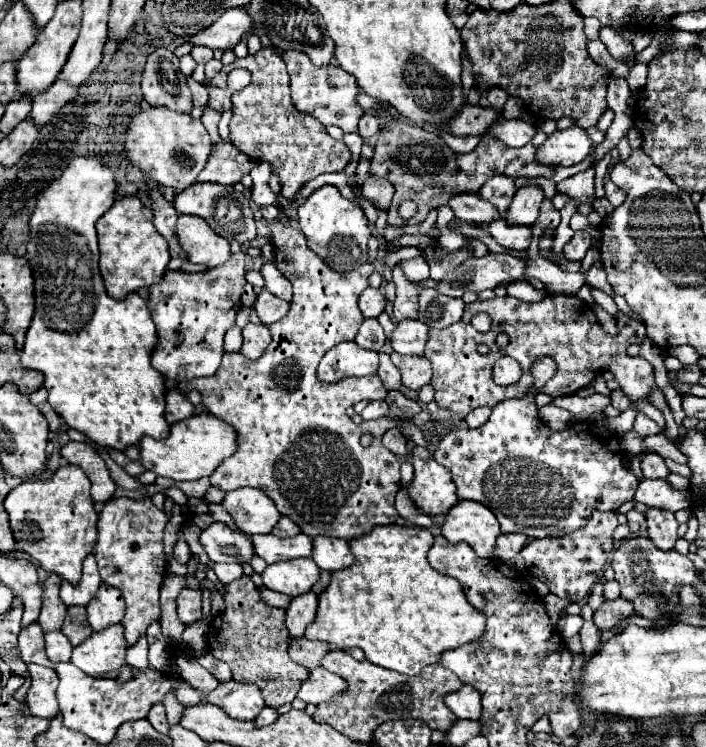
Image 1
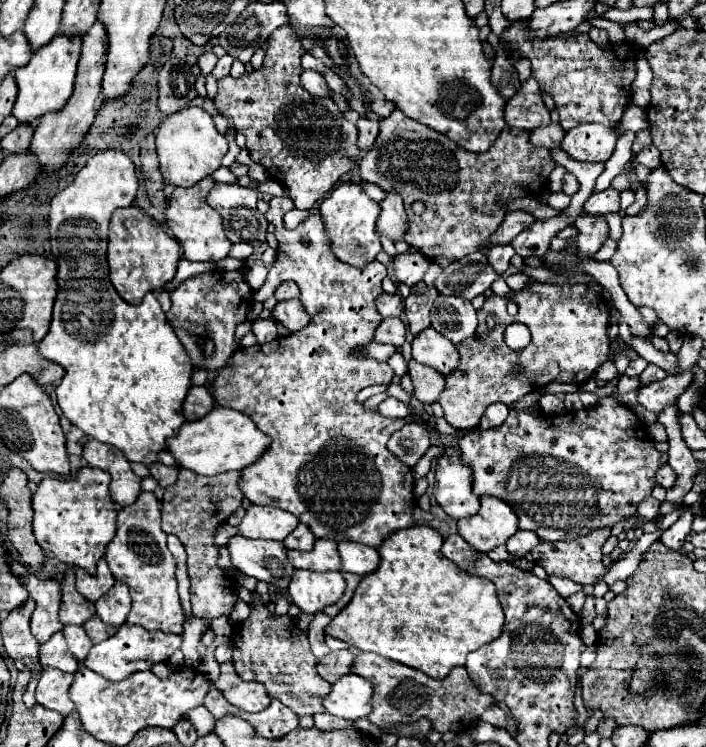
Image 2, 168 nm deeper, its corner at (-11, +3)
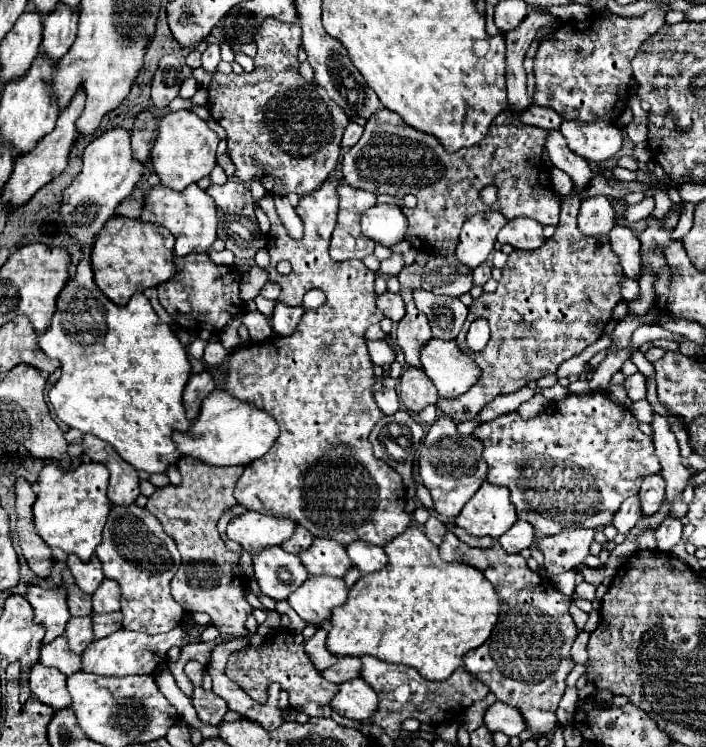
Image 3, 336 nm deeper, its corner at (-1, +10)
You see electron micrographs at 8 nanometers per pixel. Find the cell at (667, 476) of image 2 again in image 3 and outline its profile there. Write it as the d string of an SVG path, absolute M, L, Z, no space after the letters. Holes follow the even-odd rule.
M650 474L644 478L638 496L642 498L642 510L646 516L654 514L660 508L664 500L664 488L666 488L666 482L662 474Z

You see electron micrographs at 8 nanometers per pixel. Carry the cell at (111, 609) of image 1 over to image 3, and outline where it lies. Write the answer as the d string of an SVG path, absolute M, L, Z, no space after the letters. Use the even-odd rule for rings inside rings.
M104 578L98 590L92 594L92 608L96 614L110 614L120 610L120 586L118 582Z

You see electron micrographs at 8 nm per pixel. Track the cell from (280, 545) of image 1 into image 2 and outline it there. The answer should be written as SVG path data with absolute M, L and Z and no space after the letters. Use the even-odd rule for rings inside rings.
M318 539L314 543L314 549L308 553L302 551L290 551L288 549L288 557L290 563L296 569L308 569L308 571L340 571L340 553L336 553L336 541L328 541L328 539Z

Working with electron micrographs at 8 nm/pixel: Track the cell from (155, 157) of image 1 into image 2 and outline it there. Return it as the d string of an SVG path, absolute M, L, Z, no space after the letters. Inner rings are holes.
M184 107L180 113L168 115L158 127L156 151L164 181L174 187L192 187L222 165L222 157L228 151L228 139L216 131L212 117L204 109Z

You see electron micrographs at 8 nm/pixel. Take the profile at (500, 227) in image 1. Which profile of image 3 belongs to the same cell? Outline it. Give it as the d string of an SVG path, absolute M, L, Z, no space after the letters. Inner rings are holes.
M514 218L498 232L500 244L510 244L518 250L536 250L544 244L542 224L532 218Z

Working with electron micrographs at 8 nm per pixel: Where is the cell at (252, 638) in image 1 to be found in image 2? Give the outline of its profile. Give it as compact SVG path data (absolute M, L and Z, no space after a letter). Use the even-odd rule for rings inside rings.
M252 593L256 607L250 617L234 627L234 667L240 679L258 681L266 687L272 699L280 699L296 715L316 715L324 711L322 699L330 693L330 683L316 673L316 657L310 651L304 631L288 615L272 617L272 613L262 605L260 595Z

